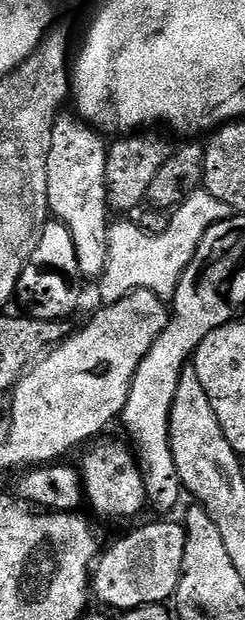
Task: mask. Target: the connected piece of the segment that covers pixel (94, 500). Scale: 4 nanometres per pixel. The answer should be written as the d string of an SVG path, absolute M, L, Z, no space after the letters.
M126 441L123 442L107 442L104 446L92 445L92 450L83 458L81 473L85 502L88 507L91 505L90 513L96 519L112 518L115 522L123 522L126 518L137 517L143 506L148 505L143 471L139 469L132 447Z

